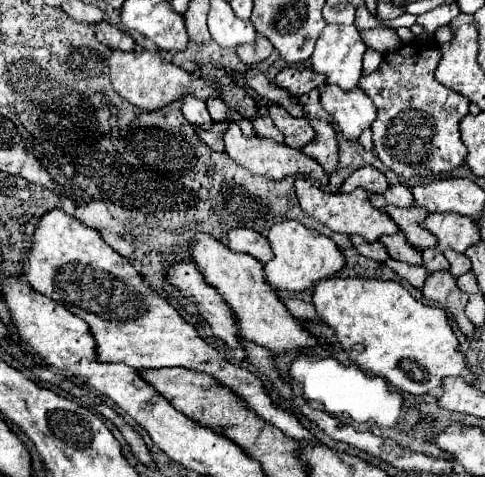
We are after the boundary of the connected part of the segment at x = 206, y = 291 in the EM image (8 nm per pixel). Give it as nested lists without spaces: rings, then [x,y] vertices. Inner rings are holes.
[[[174,262],[170,264],[166,272],[166,282],[172,284],[186,296],[200,316],[204,316],[214,332],[216,338],[224,340],[230,348],[242,348],[238,344],[238,330],[236,324],[230,320],[230,310],[224,306],[224,300],[220,300],[220,294],[212,290],[204,278],[200,278],[200,272],[192,262]]]

